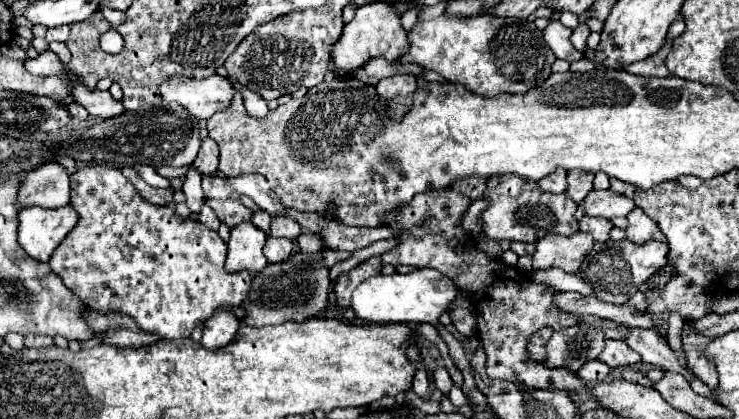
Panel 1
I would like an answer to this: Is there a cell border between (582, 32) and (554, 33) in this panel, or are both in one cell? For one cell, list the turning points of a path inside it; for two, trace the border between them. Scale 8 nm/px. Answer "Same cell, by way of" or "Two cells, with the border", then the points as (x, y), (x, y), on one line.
Two cells, with the border (573, 31), (571, 35), (572, 44), (578, 50), (580, 50), (580, 52), (587, 54)

